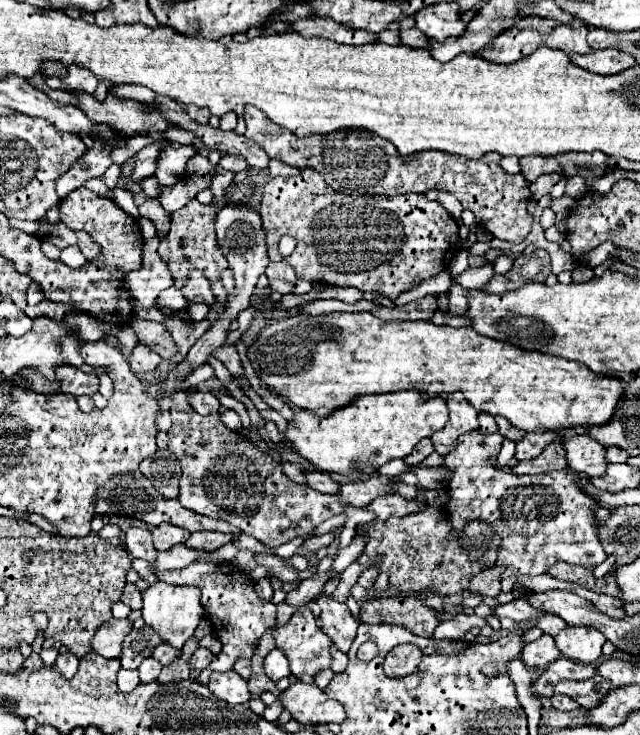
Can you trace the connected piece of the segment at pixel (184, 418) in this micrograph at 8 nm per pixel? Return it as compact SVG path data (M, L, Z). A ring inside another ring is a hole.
M171 410L173 426L169 428L169 450L177 456L181 462L181 482L179 482L179 502L183 508L189 508L197 514L205 514L211 518L221 518L227 520L231 526L239 528L241 532L255 536L261 544L267 548L279 548L285 542L295 540L297 536L307 536L311 534L321 522L325 522L331 516L343 514L347 506L357 506L361 508L363 504L369 504L375 496L385 496L391 494L389 476L375 476L369 480L357 480L357 482L347 482L339 488L337 494L321 494L307 484L297 484L291 478L287 478L281 470L281 466L267 454L263 454L253 442L249 442L243 434L229 430L223 426L219 414L199 414L195 410L187 412L177 412Z

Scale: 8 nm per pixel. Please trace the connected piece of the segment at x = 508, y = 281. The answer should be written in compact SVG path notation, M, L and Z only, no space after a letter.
M535 250L531 256L517 256L513 262L511 272L499 274L491 278L491 284L487 284L483 290L491 294L503 294L509 290L515 290L527 282L545 282L545 278L551 274L551 258L545 250Z

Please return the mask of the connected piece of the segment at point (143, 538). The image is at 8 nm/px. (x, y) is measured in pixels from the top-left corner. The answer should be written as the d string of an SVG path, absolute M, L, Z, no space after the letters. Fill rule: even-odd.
M129 528L125 532L125 548L133 558L143 558L147 562L155 560L155 546L151 542L151 532L145 528Z

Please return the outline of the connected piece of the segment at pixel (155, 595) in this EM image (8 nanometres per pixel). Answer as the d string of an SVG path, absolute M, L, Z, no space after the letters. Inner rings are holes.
M157 582L149 586L143 594L143 620L149 624L161 638L163 642L171 644L175 650L181 650L183 644L193 636L195 628L199 626L203 618L203 608L199 602L199 588L191 586L171 586L165 582Z

